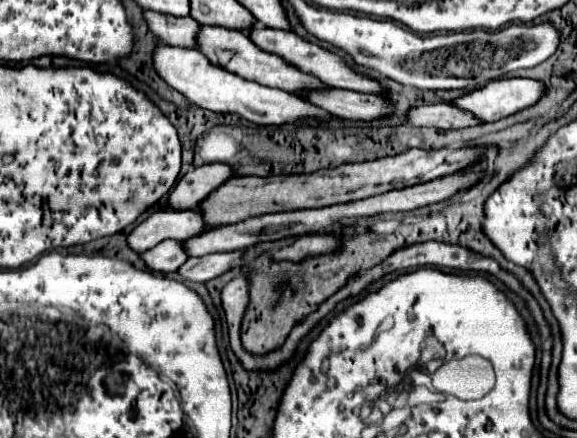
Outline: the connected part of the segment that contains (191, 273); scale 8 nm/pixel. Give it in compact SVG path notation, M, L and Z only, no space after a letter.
M241 251L213 253L213 255L205 255L205 257L187 259L185 265L181 265L177 269L177 275L183 277L185 281L205 283L205 281L229 271L239 261L239 257L241 257Z

